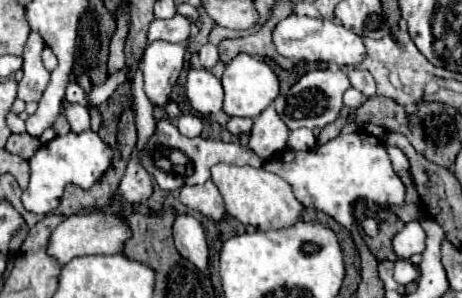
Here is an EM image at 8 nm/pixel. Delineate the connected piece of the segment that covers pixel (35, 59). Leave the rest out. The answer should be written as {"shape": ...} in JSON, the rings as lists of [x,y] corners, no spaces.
{"shape":[[[30,33],[28,43],[24,47],[24,77],[18,83],[18,97],[22,101],[38,101],[50,81],[50,73],[44,69],[40,53],[44,49],[44,41],[38,33]]]}

